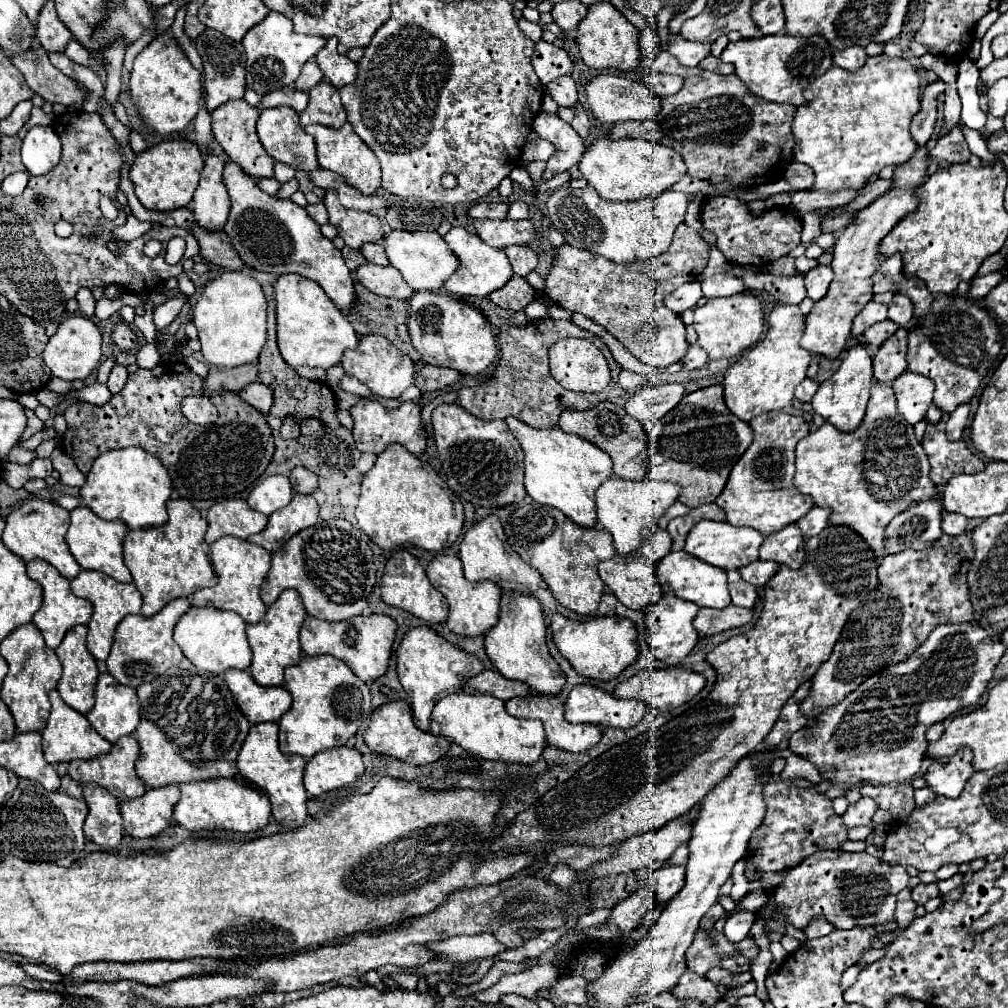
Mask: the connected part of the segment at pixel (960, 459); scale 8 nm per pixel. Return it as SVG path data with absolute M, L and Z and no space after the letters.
M943 421L937 425L927 425L921 445L929 457L931 479L937 487L947 485L953 475L977 473L985 467L985 463L967 447L963 439L947 441Z

